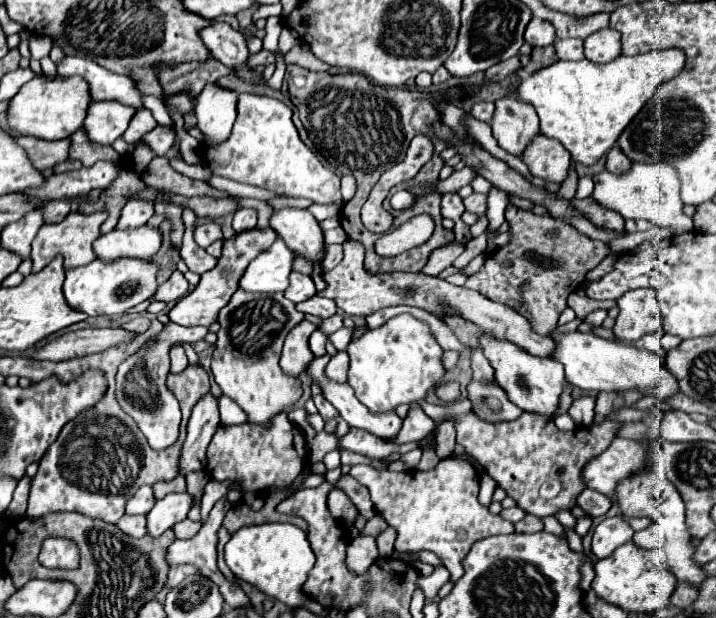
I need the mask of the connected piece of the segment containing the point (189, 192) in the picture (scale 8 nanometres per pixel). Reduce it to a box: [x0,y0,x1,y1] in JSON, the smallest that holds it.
[143,157,231,197]

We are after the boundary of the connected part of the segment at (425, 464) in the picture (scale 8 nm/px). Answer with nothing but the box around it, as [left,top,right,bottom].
[417,447,440,471]

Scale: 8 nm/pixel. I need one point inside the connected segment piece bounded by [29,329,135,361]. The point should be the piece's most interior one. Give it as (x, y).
(77, 343)

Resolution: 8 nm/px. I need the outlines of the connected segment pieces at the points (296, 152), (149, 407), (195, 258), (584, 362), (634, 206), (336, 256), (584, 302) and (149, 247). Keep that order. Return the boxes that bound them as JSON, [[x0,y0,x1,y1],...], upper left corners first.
[[203,93,341,203],[117,323,207,449],[181,209,217,275],[551,331,679,401],[593,163,693,233],[321,245,343,273],[569,291,615,319],[95,225,161,261]]

